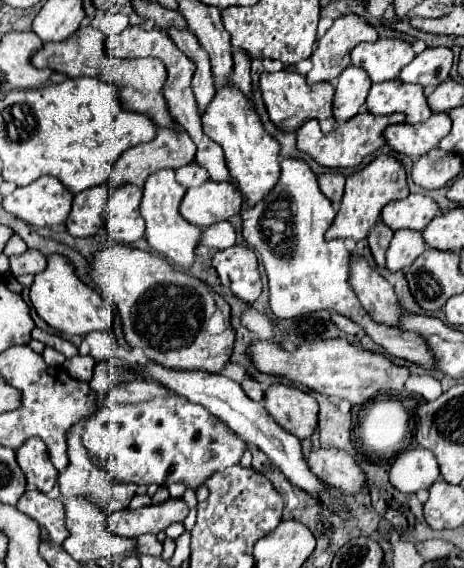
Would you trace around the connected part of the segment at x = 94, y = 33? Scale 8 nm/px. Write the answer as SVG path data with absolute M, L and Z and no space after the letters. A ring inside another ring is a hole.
M82 26L76 36L70 36L64 42L48 42L44 44L42 50L32 56L32 64L36 68L52 68L56 72L66 74L68 78L78 78L78 76L92 76L108 84L116 84L120 92L120 102L124 110L134 110L150 116L156 126L160 128L174 128L174 120L168 112L162 88L166 80L166 68L160 64L156 58L134 58L134 60L118 60L118 58L108 58L104 54L104 36L92 26Z

